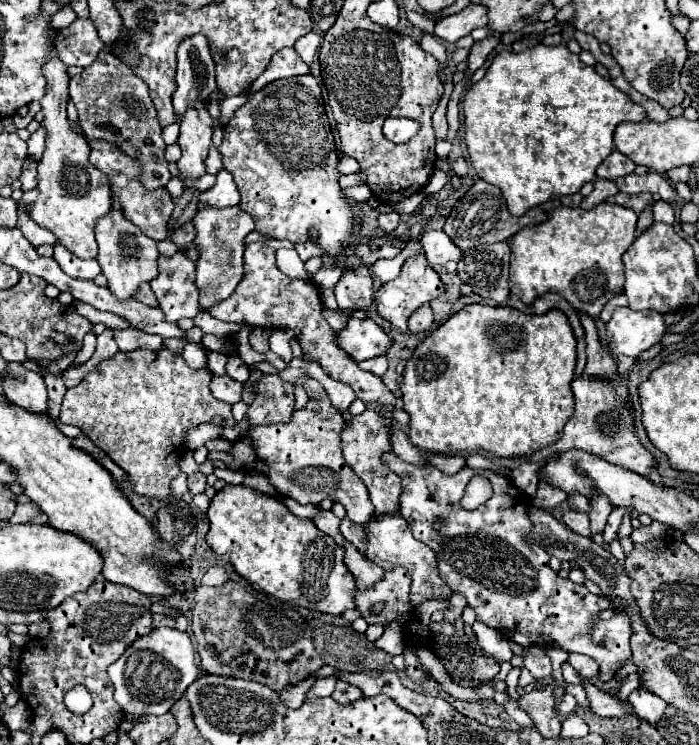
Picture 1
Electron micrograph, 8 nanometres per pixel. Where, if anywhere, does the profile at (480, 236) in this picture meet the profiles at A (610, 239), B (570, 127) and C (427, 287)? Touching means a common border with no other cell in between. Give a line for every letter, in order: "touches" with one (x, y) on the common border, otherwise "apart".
A: touches (529, 225)
B: touches (504, 198)
C: apart

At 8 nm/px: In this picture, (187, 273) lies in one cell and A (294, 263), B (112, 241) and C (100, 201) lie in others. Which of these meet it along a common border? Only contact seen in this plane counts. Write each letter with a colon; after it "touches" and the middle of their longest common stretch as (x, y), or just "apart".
A: apart
B: touches (158, 270)
C: apart

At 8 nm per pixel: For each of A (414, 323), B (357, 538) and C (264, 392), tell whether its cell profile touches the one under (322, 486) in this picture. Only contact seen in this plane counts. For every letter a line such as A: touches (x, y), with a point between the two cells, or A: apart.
A: apart
B: touches (353, 522)
C: touches (275, 423)

